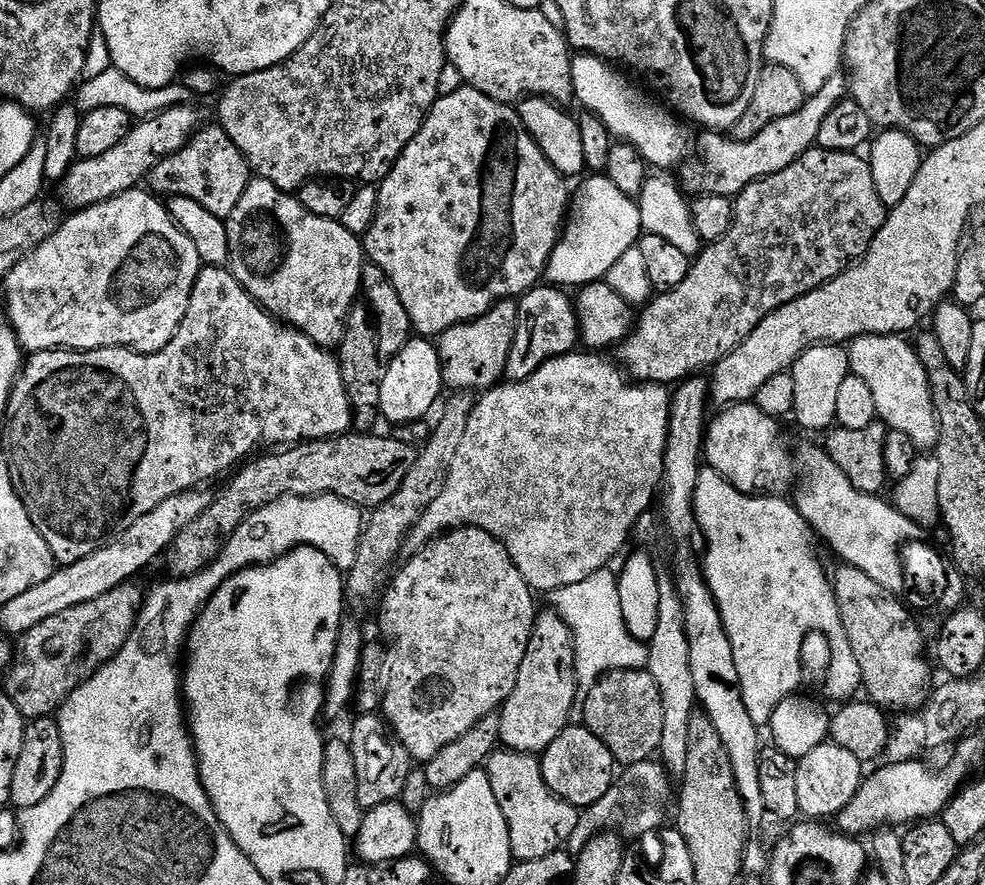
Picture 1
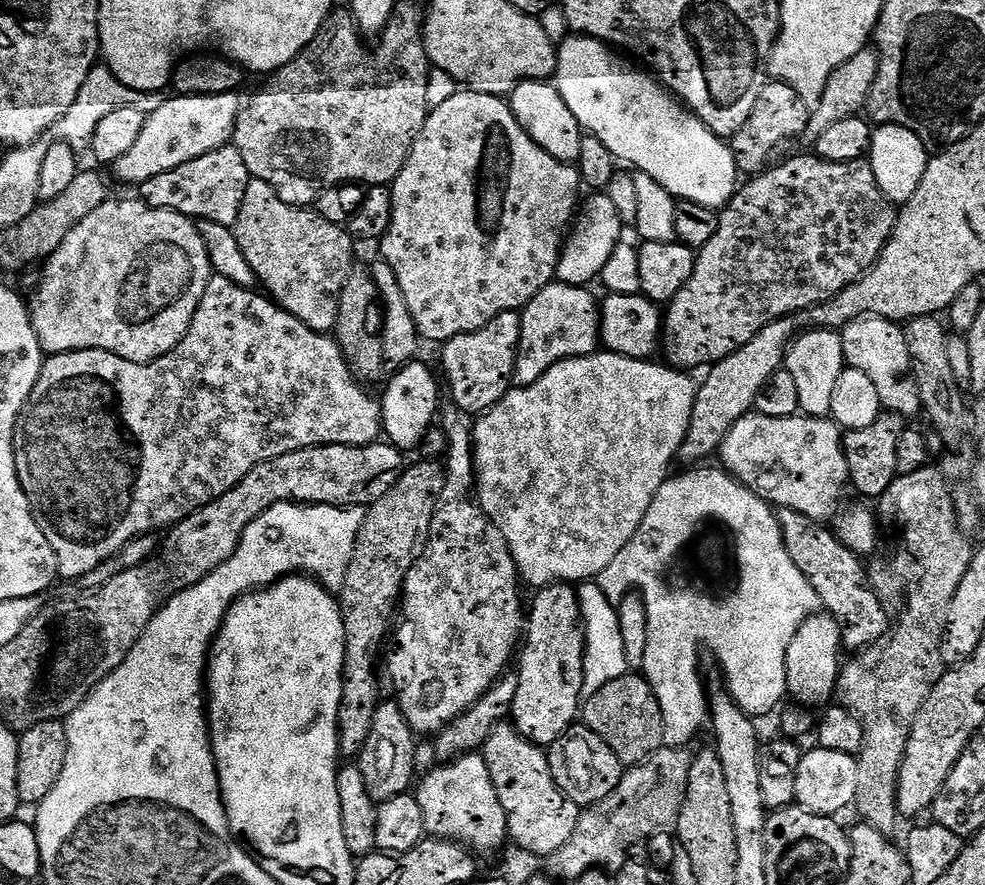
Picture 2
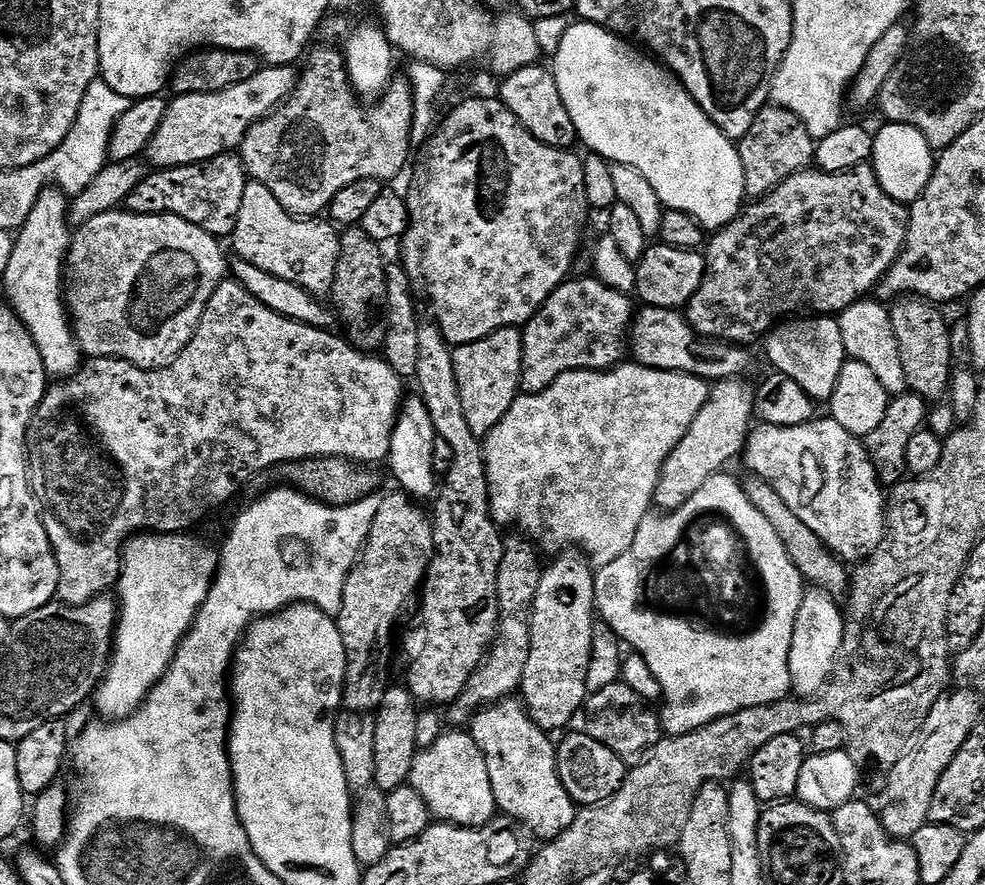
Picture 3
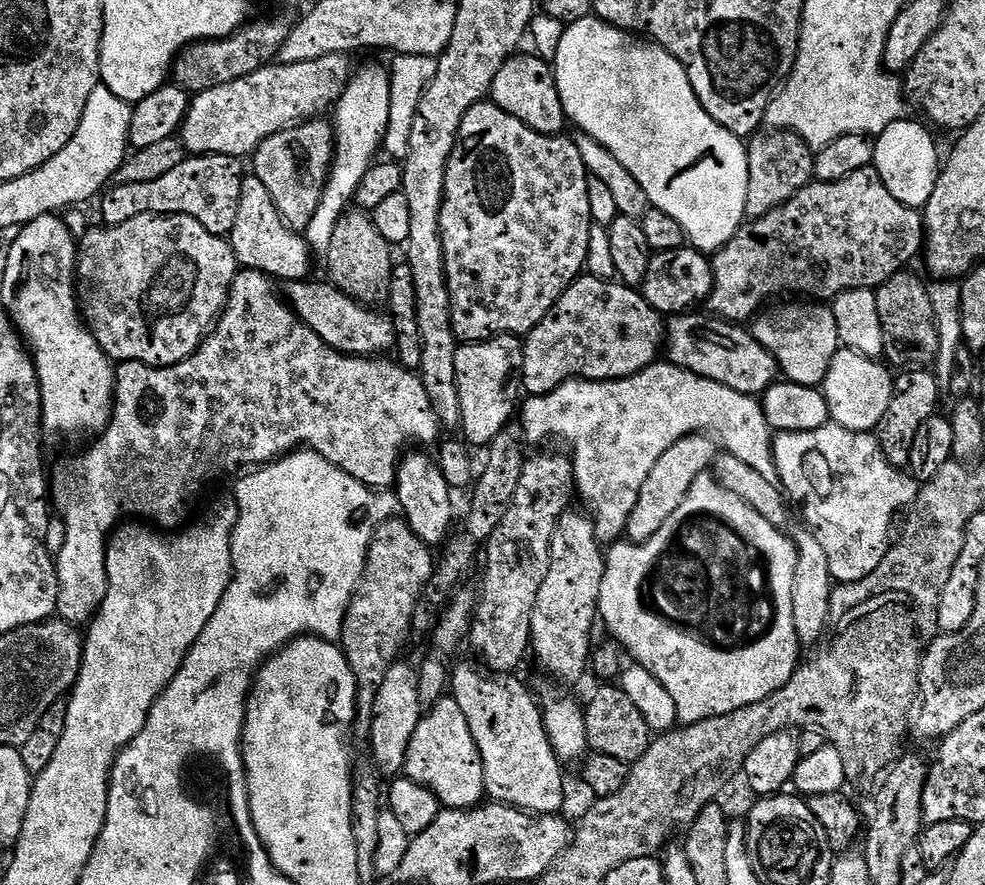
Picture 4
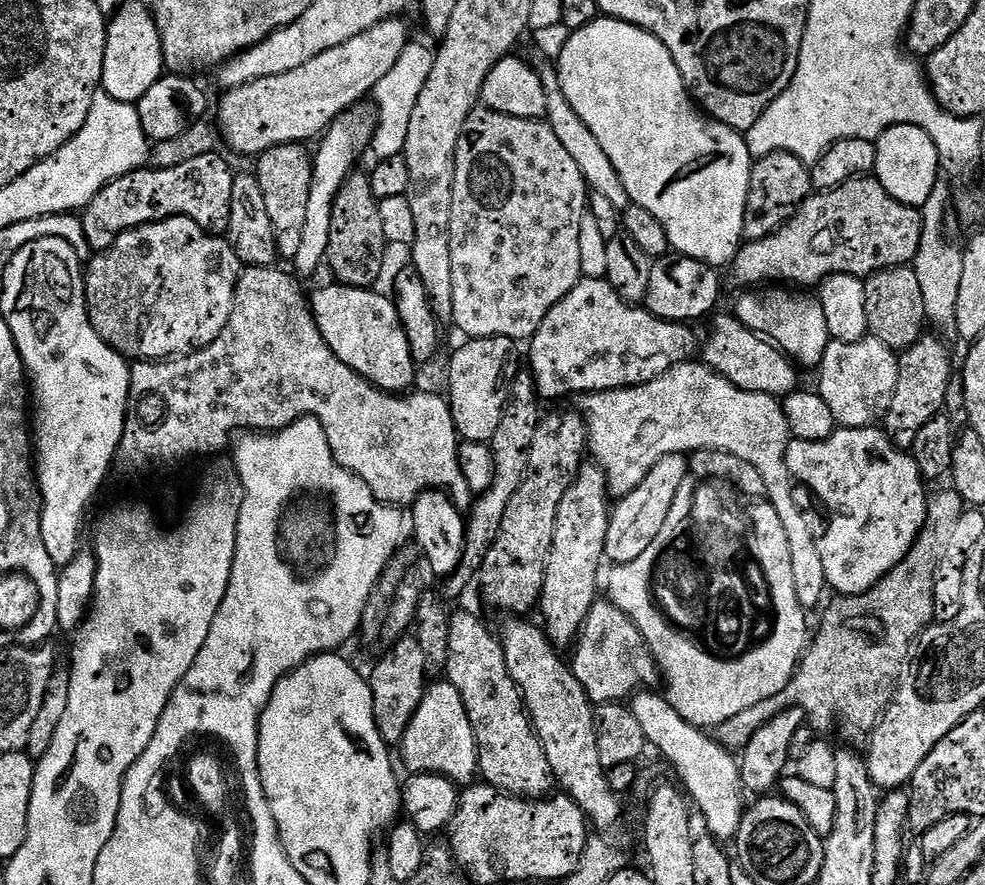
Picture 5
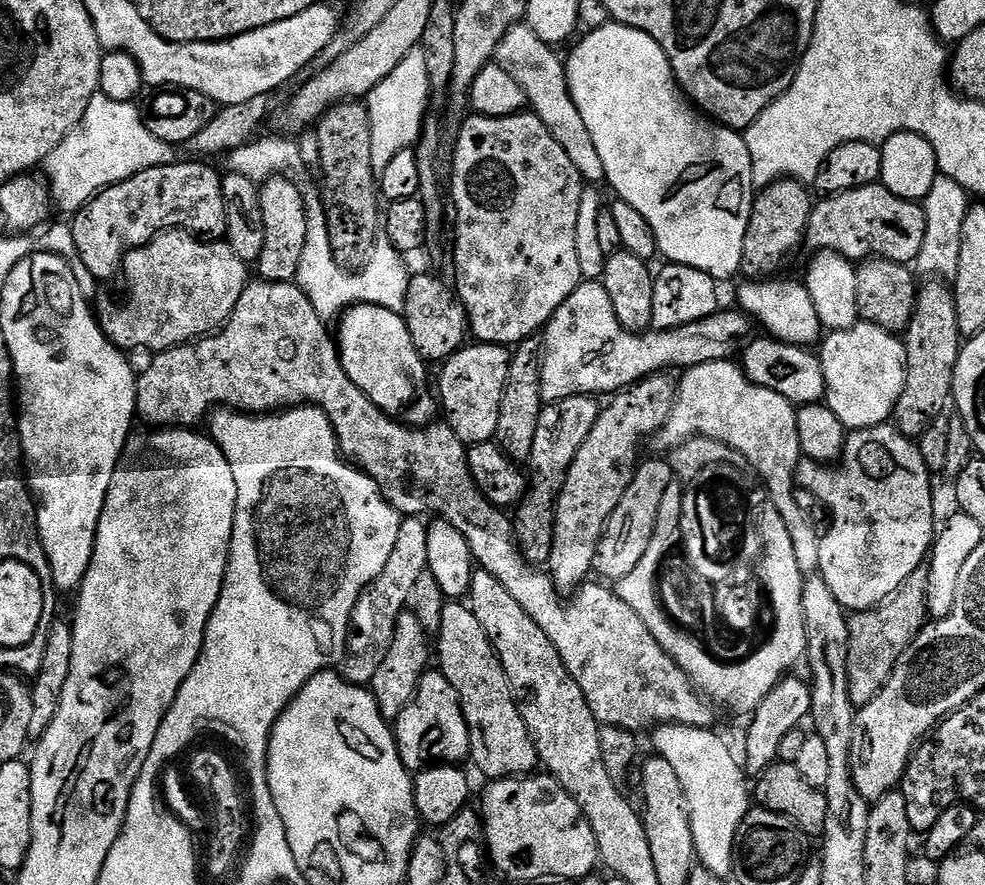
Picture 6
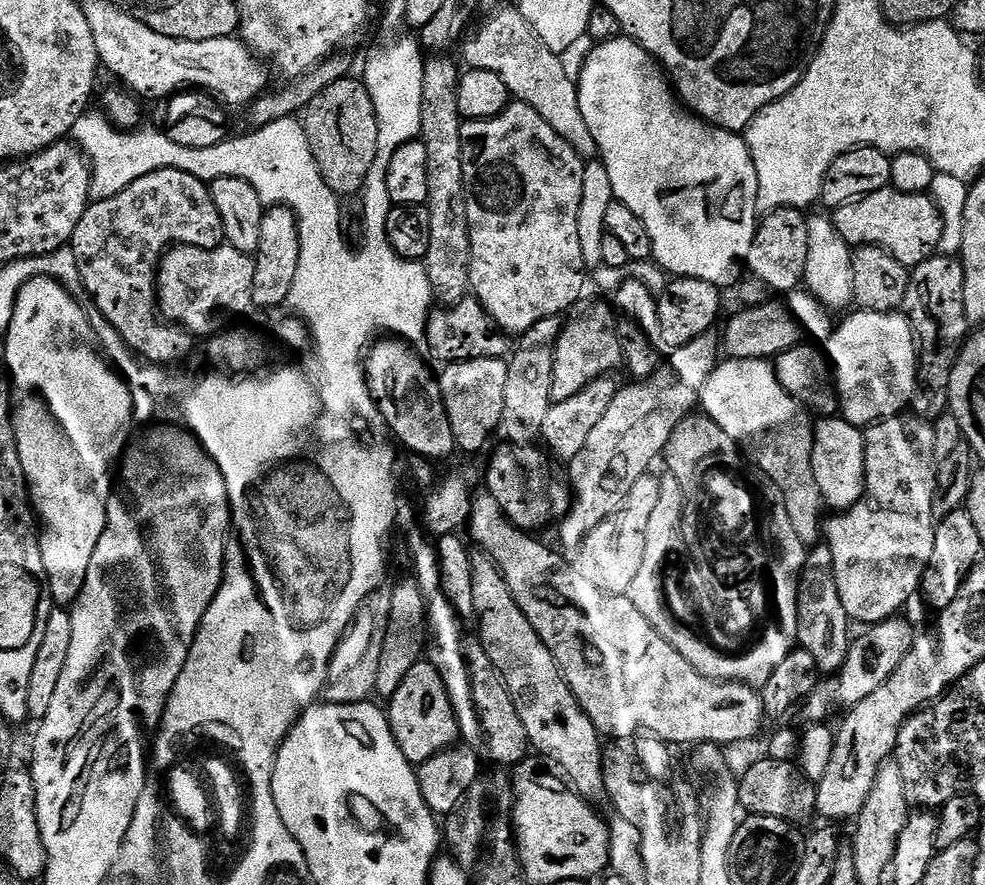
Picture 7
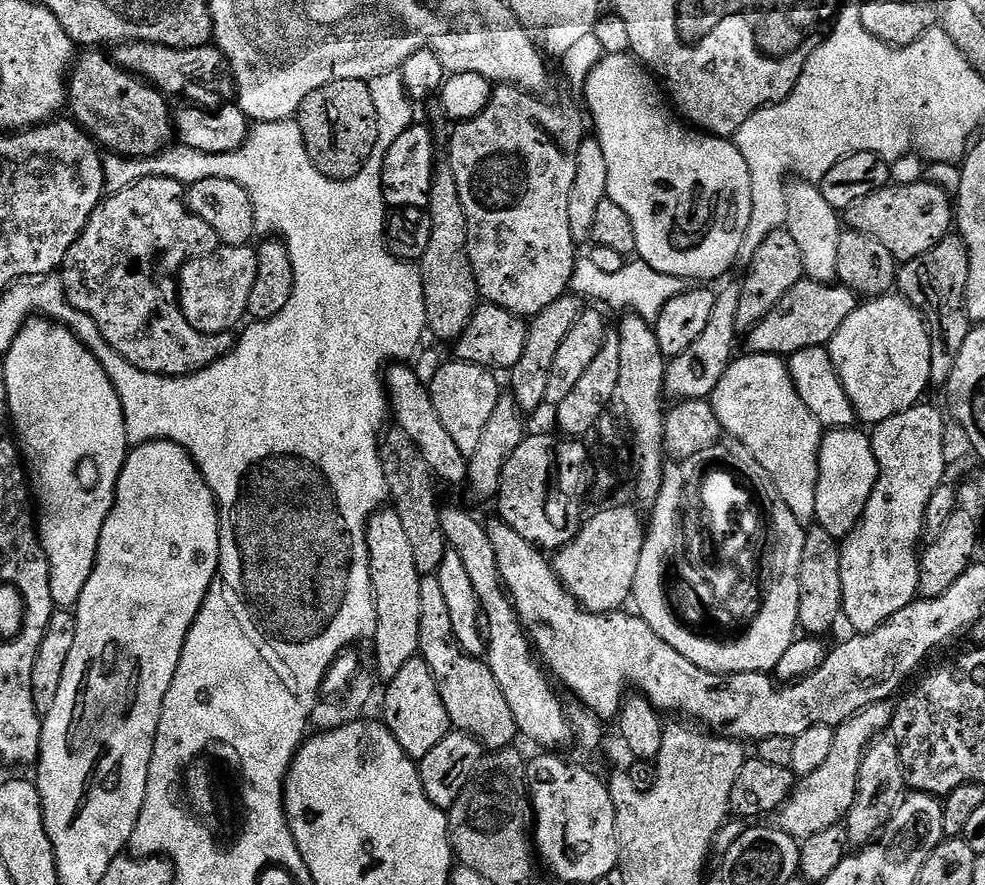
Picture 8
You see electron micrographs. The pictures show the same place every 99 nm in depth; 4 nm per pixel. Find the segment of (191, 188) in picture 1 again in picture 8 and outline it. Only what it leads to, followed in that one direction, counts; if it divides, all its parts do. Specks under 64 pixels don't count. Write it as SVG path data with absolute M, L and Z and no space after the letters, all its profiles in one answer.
M142 178L111 193L100 201L94 214L90 214L90 222L86 222L82 234L74 246L70 246L64 259L62 291L72 307L90 314L90 318L98 322L102 338L106 338L106 342L135 368L155 376L189 376L230 354L237 342L232 332L208 336L194 330L180 309L178 299L177 277L180 271L191 260L213 256L220 247L222 245L214 229L189 210L185 185L174 178Z

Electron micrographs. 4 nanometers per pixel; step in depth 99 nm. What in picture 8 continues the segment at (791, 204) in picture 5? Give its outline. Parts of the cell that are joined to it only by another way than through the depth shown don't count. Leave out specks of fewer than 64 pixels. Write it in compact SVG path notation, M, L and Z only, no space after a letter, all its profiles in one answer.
M787 227L774 230L774 234L770 234L770 238L762 242L762 246L758 248L758 254L754 254L745 272L748 273L745 274L744 280L742 279L740 287L742 298L738 302L738 322L736 323L736 331L740 334L747 334L754 326L758 326L758 322L762 322L762 318L766 318L766 314L770 314L770 310L774 310L774 306L778 306L778 302L786 298L786 290L798 286L798 282L805 279L802 246L794 242Z

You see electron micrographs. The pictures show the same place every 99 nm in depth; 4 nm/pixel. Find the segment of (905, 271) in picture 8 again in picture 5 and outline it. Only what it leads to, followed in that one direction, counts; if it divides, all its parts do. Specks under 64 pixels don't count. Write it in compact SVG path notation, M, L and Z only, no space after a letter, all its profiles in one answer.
M925 334L899 357L898 386L894 386L894 398L882 421L883 431L887 432L896 448L911 450L922 426L945 411L948 387L952 384L952 360L948 357L947 347L949 345L939 335Z

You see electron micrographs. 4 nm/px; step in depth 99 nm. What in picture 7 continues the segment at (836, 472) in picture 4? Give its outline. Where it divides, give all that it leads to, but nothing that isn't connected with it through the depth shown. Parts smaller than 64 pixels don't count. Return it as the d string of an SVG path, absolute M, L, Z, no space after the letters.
M901 414L892 416L888 420L882 420L879 424L871 425L864 432L864 496L856 503L853 508L833 515L832 521L825 523L822 528L826 542L830 546L830 554L834 554L834 578L838 582L838 595L842 598L842 607L845 608L849 621L856 620L860 626L871 626L881 624L883 620L893 619L896 612L908 599L919 593L920 583L924 577L926 566L930 562L930 554L934 554L934 534L936 533L936 524L931 514L931 506L934 502L936 490L936 473L938 471L938 461L934 454L934 430L929 421L921 420L915 414Z

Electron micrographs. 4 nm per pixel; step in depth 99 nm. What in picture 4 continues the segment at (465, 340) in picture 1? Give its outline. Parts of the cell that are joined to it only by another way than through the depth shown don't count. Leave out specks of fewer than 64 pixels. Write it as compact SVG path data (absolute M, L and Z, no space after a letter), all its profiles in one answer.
M491 336L488 340L473 340L471 342L464 342L457 347L456 353L454 354L454 371L458 374L458 399L462 405L462 422L460 428L462 429L462 436L469 445L475 446L475 444L484 444L483 446L491 446L496 443L498 437L503 434L504 431L509 427L508 423L513 423L514 417L518 412L518 405L522 400L522 392L517 385L521 383L520 371L522 370L522 362L524 361L524 341L519 336Z

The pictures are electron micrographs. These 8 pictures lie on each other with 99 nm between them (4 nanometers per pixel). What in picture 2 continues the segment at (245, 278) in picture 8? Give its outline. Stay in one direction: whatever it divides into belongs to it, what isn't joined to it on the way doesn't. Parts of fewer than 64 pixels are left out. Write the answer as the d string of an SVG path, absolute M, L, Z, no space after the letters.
M109 198L105 204L98 206L98 210L94 210L94 214L86 214L86 218L82 218L82 222L78 222L78 226L74 226L74 230L70 230L70 234L66 234L66 238L62 238L62 244L46 257L42 267L44 269L40 272L40 285L37 286L32 300L30 296L30 311L36 337L45 353L106 350L118 354L118 358L126 358L130 362L139 364L149 364L152 360L170 354L170 350L174 350L178 346L178 342L182 342L182 338L186 338L194 314L206 294L206 286L212 281L214 275L208 251L200 237L199 227L189 217L183 216L181 212L151 208L149 204L139 198L133 198L133 200Z

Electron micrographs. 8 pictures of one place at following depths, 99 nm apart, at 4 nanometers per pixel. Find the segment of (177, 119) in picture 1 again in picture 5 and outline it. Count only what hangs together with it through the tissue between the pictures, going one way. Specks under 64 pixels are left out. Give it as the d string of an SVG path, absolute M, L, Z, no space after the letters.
M400 18L380 20L378 26L362 30L358 38L334 46L334 50L326 50L326 54L318 54L318 58L310 58L310 62L298 66L298 70L227 89L214 117L223 143L244 156L256 158L274 146L304 144L324 136L344 111L375 93L378 82L382 82L394 62L402 58L402 50L406 50L410 42L404 23Z

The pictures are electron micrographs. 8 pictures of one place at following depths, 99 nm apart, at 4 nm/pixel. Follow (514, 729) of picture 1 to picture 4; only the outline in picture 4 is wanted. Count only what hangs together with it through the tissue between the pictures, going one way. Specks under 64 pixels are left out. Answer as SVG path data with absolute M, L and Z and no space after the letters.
M565 511L552 539L552 557L546 582L538 590L538 602L534 602L534 622L532 623L532 647L536 660L556 680L580 680L590 668L590 657L594 652L592 627L598 624L600 591L606 563L606 552L596 535L596 526L583 511Z

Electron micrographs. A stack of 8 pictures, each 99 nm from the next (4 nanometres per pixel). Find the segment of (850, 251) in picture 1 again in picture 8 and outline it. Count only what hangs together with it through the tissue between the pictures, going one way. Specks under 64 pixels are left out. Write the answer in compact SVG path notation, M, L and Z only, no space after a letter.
M925 179L916 184L889 183L888 187L870 194L870 198L862 198L862 202L847 208L842 216L843 223L851 231L878 238L897 262L913 260L926 254L926 250L934 250L934 246L953 231L955 218L950 192Z

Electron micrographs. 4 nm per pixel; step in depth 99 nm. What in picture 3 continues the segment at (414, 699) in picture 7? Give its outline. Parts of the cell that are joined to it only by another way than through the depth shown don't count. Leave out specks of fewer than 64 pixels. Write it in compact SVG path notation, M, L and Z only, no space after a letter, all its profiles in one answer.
M441 731L434 746L419 749L408 784L422 794L422 802L426 802L433 821L457 824L463 828L480 828L498 815L494 786L490 786L490 774L486 771L486 758L482 758L478 742L474 742L467 731Z

